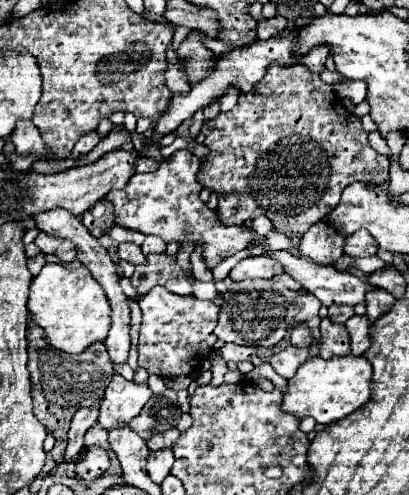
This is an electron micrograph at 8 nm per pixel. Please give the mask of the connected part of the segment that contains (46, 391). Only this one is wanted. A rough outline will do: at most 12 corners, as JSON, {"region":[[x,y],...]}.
{"region":[[104,342],[86,352],[28,344],[34,414],[62,462],[70,420],[116,374]]}

